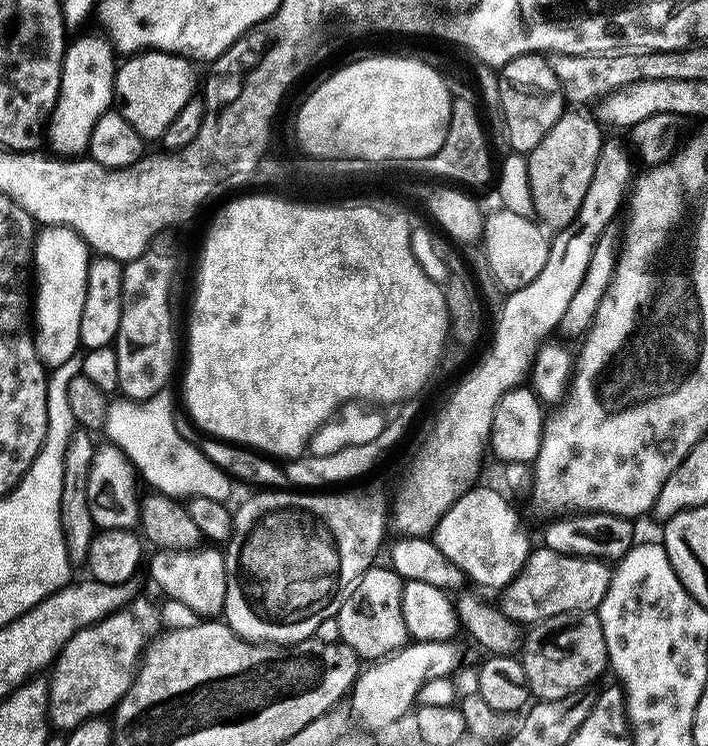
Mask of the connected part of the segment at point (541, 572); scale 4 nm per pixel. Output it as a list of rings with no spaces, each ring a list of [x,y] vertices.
[[[536,546],[528,553],[528,560],[525,562],[519,575],[499,593],[498,607],[521,626],[538,624],[541,620],[554,618],[558,614],[596,612],[600,606],[600,600],[606,598],[606,590],[610,590],[611,581],[612,568],[605,561],[595,560],[593,556],[558,554],[558,550]]]

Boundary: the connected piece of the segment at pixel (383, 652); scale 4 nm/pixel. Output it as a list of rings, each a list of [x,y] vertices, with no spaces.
[[[373,566],[361,574],[340,604],[340,612],[335,619],[341,631],[341,641],[365,661],[375,662],[390,656],[409,643],[406,620],[402,618],[403,589],[404,581],[393,568]]]

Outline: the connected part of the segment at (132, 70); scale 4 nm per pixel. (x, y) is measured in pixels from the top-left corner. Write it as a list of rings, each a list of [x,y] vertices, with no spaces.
[[[145,50],[127,57],[128,60],[119,65],[116,70],[115,99],[118,101],[118,111],[124,115],[126,122],[138,130],[138,134],[145,142],[159,141],[164,135],[166,126],[178,118],[182,106],[190,102],[198,92],[198,80],[196,84],[197,65],[186,56],[177,56],[174,52],[159,52],[157,50]]]

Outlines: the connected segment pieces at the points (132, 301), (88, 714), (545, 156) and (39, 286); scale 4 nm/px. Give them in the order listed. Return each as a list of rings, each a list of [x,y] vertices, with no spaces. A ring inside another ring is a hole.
[[[171,231],[159,232],[148,243],[148,249],[138,258],[124,264],[122,278],[122,322],[114,347],[118,354],[119,391],[129,400],[149,400],[154,394],[169,387],[172,367],[176,364],[176,336],[172,333],[172,304],[168,295],[172,292],[172,275],[176,272],[176,240]]]
[[[133,598],[119,611],[103,616],[97,624],[78,630],[58,653],[48,680],[48,718],[53,729],[71,730],[83,720],[103,717],[127,694],[142,663],[146,641],[162,628],[154,604],[152,608],[150,601],[140,599]]]
[[[576,110],[565,111],[560,116],[549,134],[526,158],[535,217],[547,229],[556,232],[569,225],[581,209],[604,141],[603,129],[593,117],[572,111]]]
[[[44,226],[39,229],[34,253],[34,335],[40,360],[49,369],[77,355],[81,347],[78,322],[82,322],[82,306],[86,302],[86,274],[90,263],[90,249],[83,238],[69,228]]]

